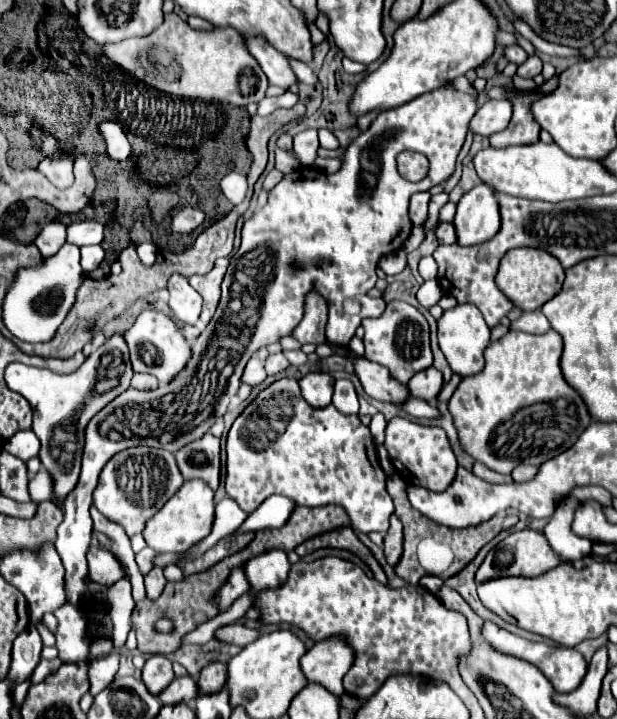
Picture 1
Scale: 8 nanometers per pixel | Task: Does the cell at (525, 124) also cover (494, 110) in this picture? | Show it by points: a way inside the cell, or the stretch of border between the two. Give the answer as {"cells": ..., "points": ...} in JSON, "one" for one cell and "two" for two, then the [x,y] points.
{"cells":"two","points":[[489,138],[491,135],[499,133],[499,131],[504,131],[507,128],[507,125],[509,125],[509,121],[512,117],[511,102]]}

